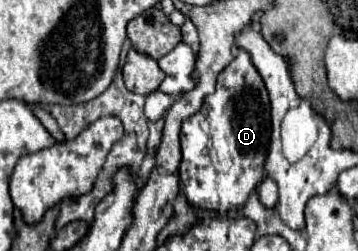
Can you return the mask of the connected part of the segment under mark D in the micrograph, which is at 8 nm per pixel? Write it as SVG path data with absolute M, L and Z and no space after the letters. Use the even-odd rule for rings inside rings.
M237 49L231 65L227 65L225 71L221 71L221 75L217 77L217 91L207 99L203 101L200 111L205 117L201 122L207 120L209 125L209 128L201 127L205 133L209 133L209 145L203 151L203 157L183 157L181 145L179 177L185 183L185 197L191 207L225 213L229 209L241 207L241 203L245 203L251 191L261 183L265 175L265 151L271 135L268 92L245 49ZM211 97L219 99L215 101L219 105L211 109L209 101L207 109L207 99Z

